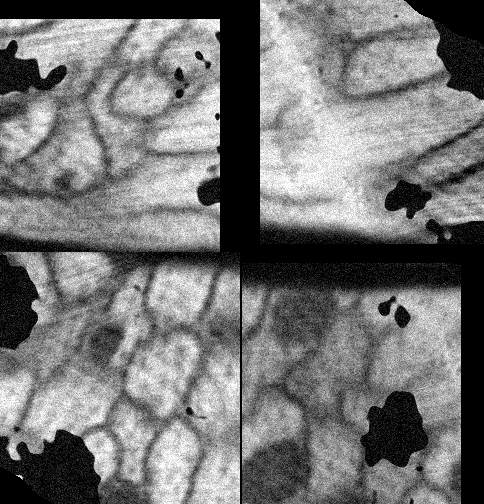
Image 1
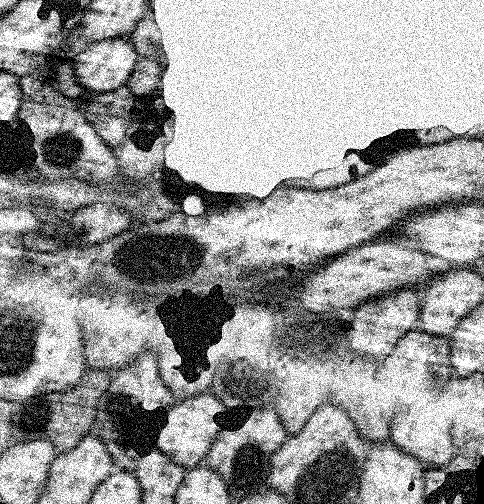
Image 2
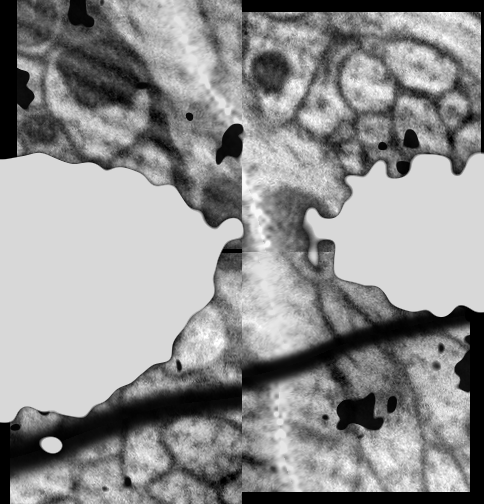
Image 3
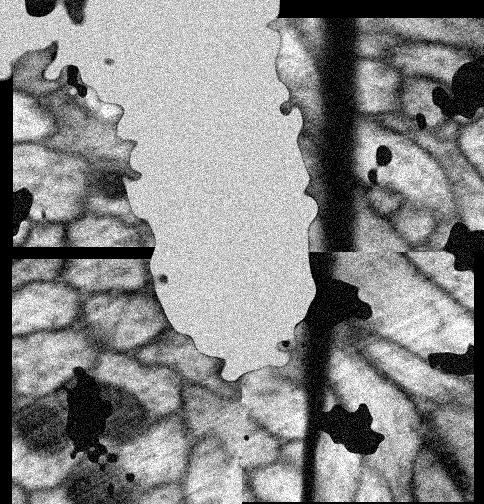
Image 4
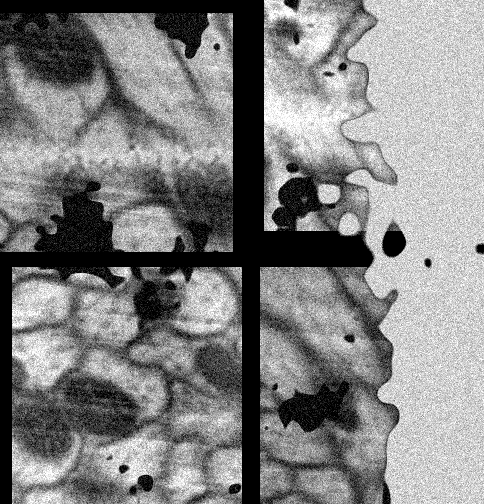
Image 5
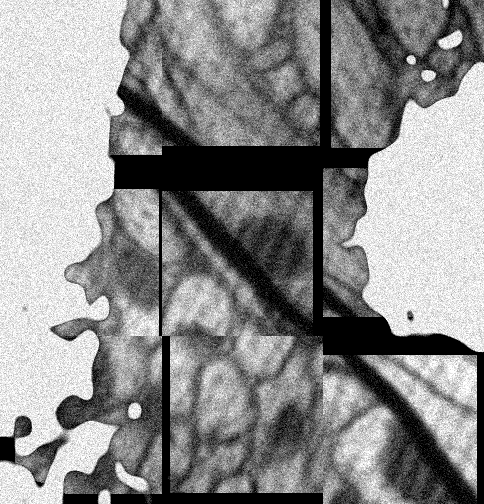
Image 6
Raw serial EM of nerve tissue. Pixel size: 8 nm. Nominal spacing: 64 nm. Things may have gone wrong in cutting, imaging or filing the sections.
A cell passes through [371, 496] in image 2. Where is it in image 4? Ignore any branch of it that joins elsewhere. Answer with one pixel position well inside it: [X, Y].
[162, 457]

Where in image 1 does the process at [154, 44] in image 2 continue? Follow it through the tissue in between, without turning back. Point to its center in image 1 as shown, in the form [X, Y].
[185, 57]

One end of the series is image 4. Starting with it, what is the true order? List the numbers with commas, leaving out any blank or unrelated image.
4, 1, 5, 6, 3, 2

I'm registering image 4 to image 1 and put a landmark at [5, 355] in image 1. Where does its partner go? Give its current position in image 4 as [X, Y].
[51, 99]

